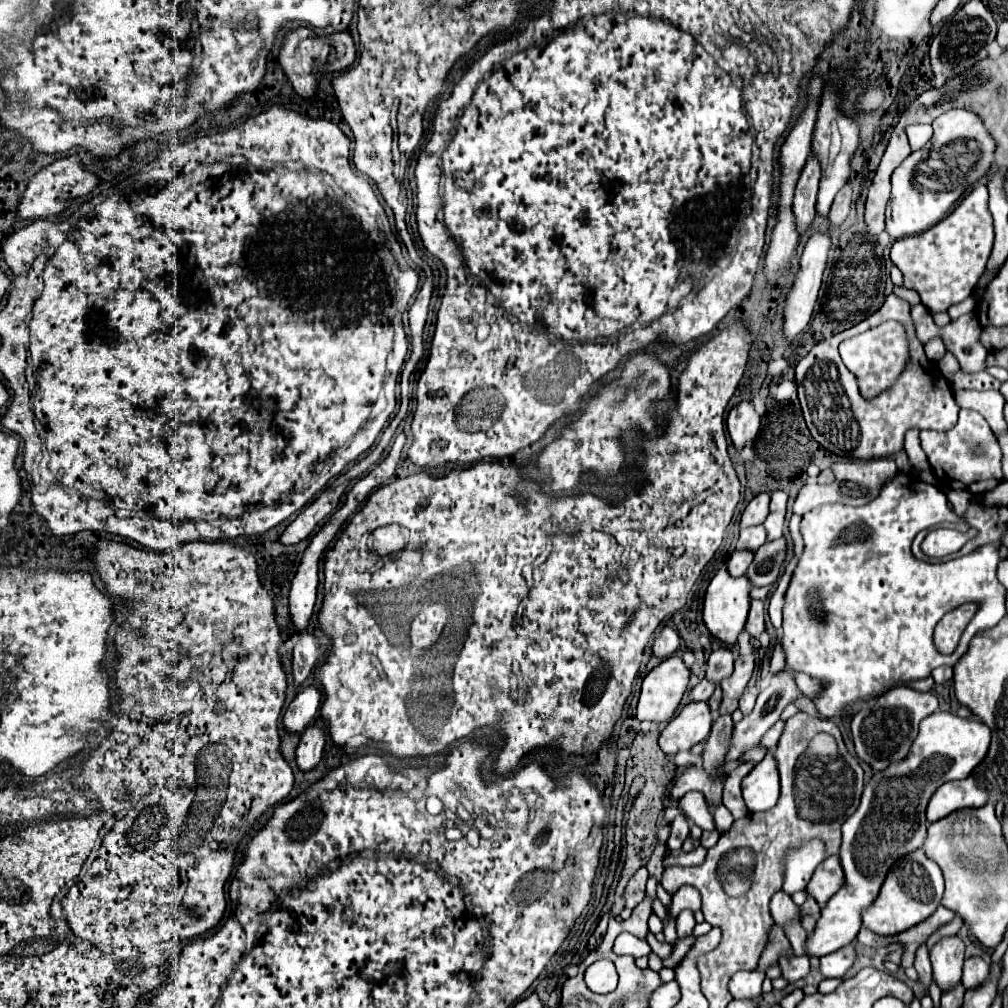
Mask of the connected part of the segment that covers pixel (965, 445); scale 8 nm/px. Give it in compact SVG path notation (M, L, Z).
M960 409L957 424L951 431L921 431L921 447L933 465L931 469L935 477L943 481L943 487L983 495L987 491L993 491L1003 481L999 443L991 427L975 411Z

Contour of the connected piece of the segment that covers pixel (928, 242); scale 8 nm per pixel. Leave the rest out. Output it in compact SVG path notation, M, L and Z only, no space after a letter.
M983 181L963 197L951 215L925 233L897 239L891 247L891 261L905 277L905 287L921 295L921 303L931 311L947 311L969 297L985 271L993 247L993 217L987 207L987 187Z

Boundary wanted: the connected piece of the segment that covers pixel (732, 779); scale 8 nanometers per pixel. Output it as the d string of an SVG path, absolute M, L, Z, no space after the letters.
M739 763L735 769L729 771L729 775L725 777L725 785L723 785L723 795L721 795L721 803L725 807L729 807L729 811L733 813L735 819L741 819L743 815L747 815L747 807L743 803L741 797L741 779L753 769L753 763Z

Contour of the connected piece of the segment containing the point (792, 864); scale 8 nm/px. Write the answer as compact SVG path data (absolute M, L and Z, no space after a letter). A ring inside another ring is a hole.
M819 839L803 843L795 849L789 849L785 855L785 883L783 891L793 895L795 891L803 891L815 871L815 867L827 857L825 845Z

